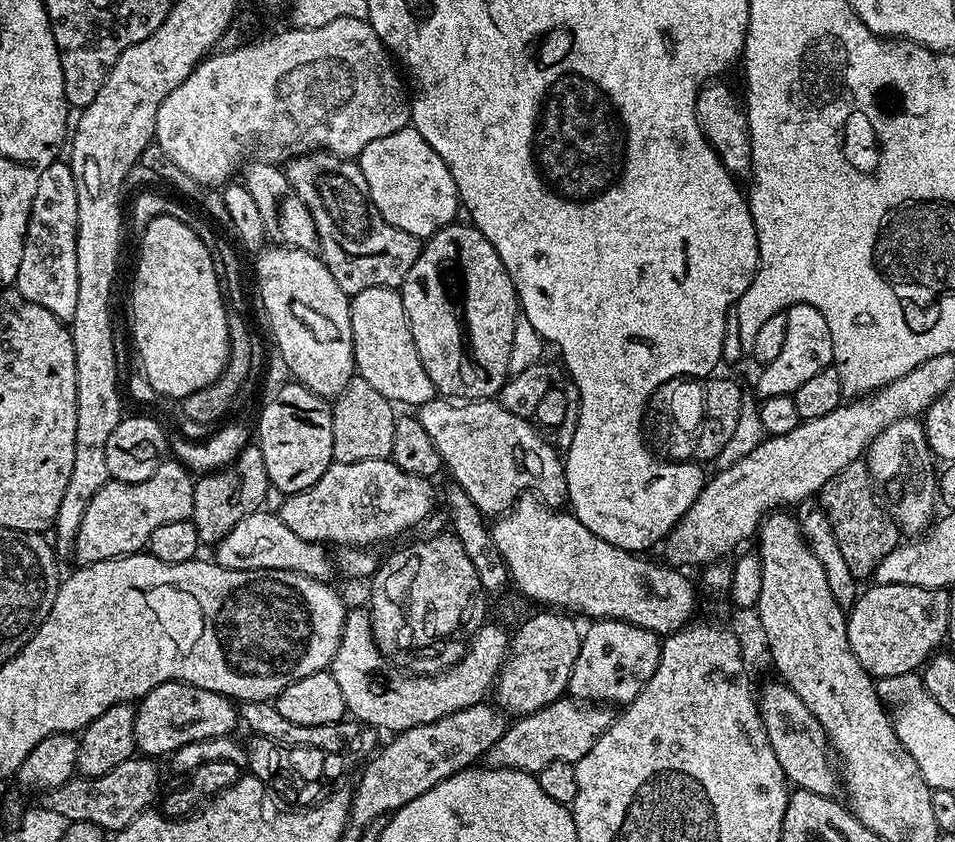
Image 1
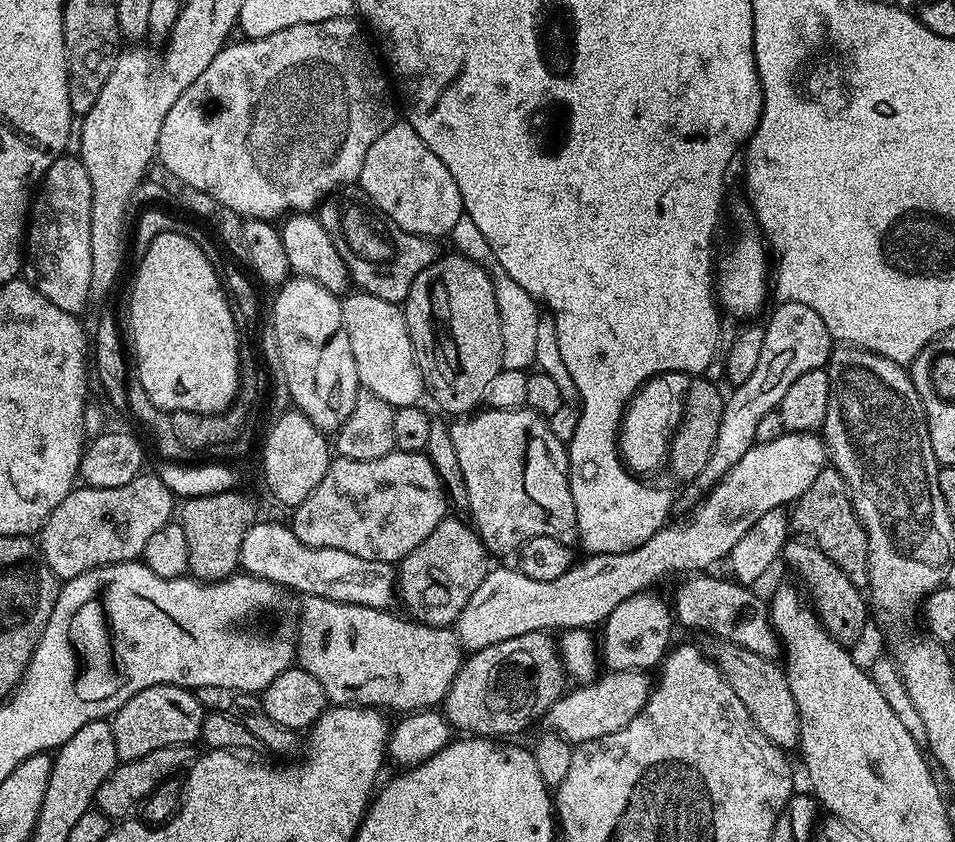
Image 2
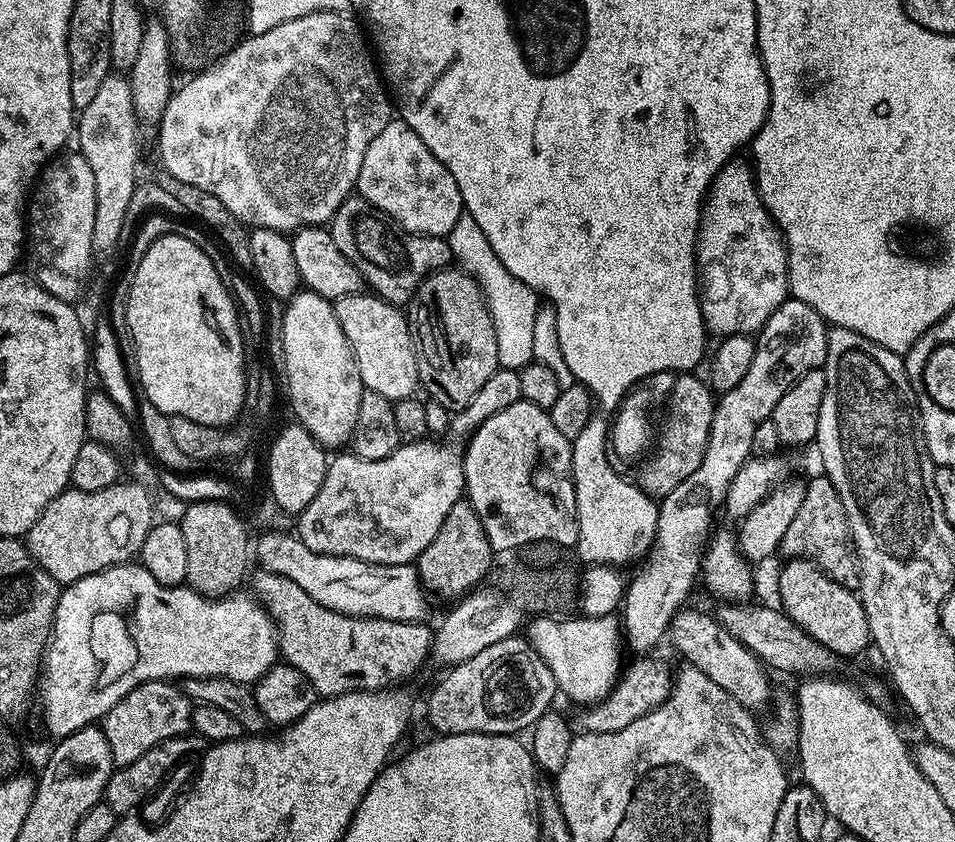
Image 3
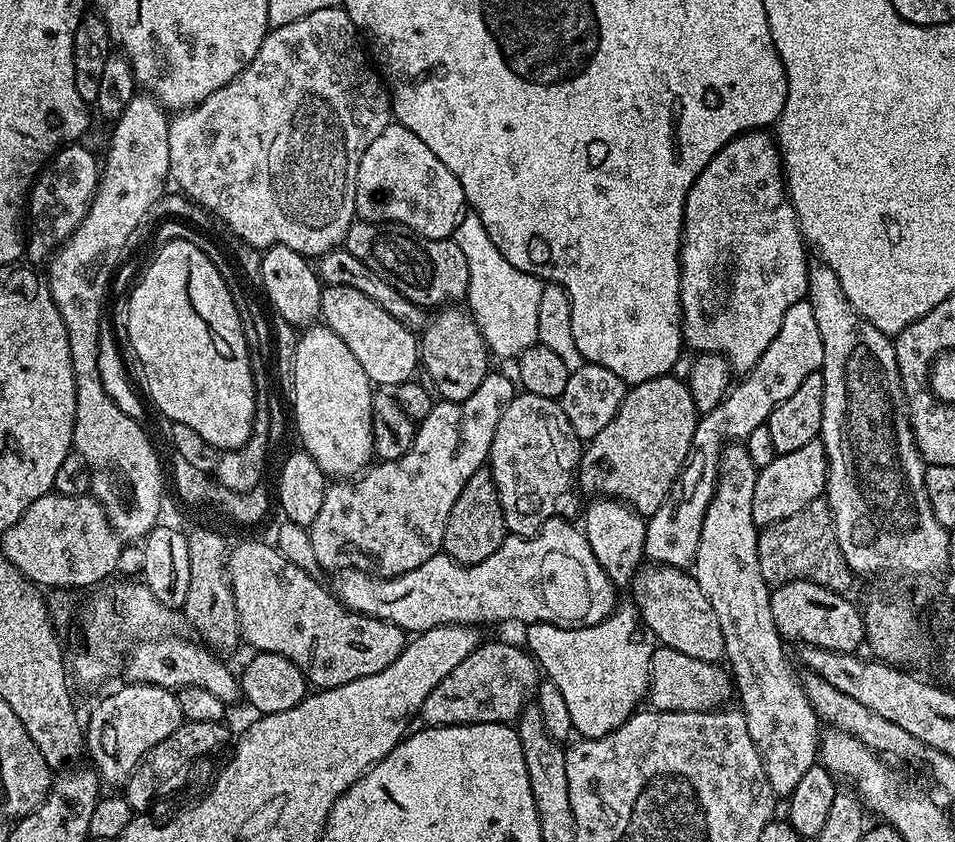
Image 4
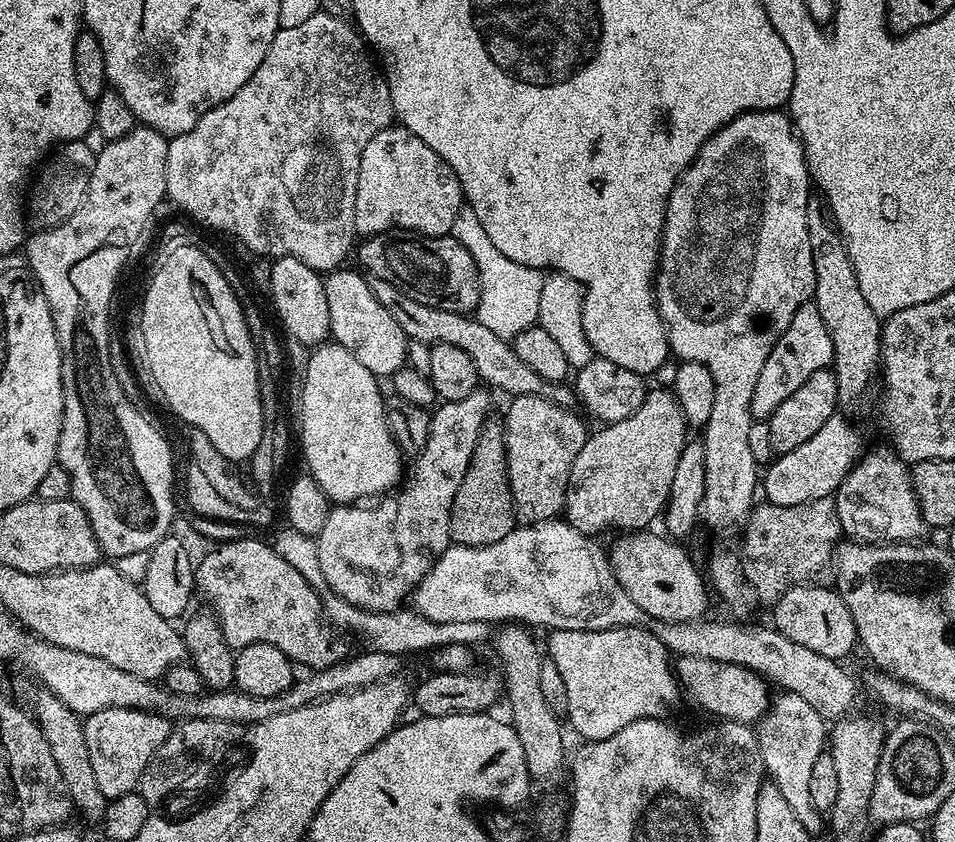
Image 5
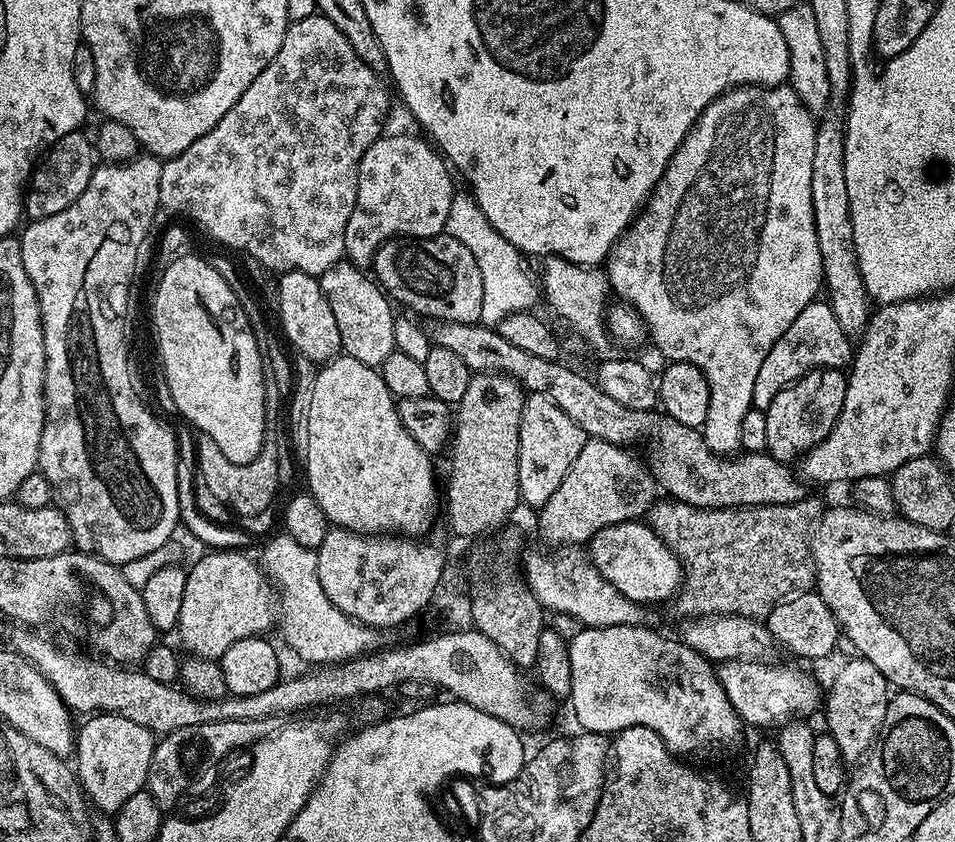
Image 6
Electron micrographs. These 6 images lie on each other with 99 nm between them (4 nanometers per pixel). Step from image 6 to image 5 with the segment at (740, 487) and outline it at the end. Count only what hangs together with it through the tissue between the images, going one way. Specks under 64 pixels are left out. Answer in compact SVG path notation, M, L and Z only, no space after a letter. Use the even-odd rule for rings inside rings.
M368 276L368 285L370 290L374 290L374 298L378 298L378 302L382 302L382 306L386 306L386 310L394 317L394 322L402 326L409 341L429 346L458 346L458 350L466 350L466 354L470 354L470 362L474 362L477 377L483 383L485 380L489 389L497 388L500 392L508 392L509 397L545 396L550 402L567 409L577 403L576 393L567 383L552 384L549 380L542 379L535 370L526 366L526 362L522 362L522 358L518 358L518 354L514 354L509 341L486 330L486 326L482 326L482 322L477 320L475 315L454 314L454 310L438 310L438 306L426 306L410 298L410 294L402 294L402 290L377 276Z

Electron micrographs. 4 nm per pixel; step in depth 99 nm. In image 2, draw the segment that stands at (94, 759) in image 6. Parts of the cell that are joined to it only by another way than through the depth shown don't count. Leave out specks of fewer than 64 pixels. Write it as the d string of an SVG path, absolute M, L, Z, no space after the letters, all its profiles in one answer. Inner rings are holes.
M173 684L150 686L134 694L134 698L130 698L130 702L123 704L111 717L117 757L121 761L133 760L142 758L142 754L150 754L150 750L171 744L195 745L201 739L205 715L206 709L195 691Z

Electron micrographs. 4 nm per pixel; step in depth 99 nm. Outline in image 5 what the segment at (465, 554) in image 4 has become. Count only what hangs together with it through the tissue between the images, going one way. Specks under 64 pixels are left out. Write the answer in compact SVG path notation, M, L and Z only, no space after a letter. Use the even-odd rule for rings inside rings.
M485 423L480 432L478 446L474 446L474 454L470 454L470 464L466 466L462 486L458 486L458 494L454 494L448 531L454 544L475 548L490 546L494 542L502 542L502 538L506 538L506 534L510 534L518 524L508 481L504 429L499 423L492 423Z

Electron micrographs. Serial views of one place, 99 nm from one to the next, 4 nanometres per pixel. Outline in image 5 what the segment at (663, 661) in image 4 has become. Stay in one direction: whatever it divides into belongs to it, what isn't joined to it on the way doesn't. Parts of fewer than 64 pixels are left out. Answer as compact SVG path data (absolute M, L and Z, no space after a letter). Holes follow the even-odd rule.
M681 656L675 661L674 671L683 695L689 696L702 711L709 712L717 721L733 720L739 724L755 725L764 716L770 703L768 681L734 662Z

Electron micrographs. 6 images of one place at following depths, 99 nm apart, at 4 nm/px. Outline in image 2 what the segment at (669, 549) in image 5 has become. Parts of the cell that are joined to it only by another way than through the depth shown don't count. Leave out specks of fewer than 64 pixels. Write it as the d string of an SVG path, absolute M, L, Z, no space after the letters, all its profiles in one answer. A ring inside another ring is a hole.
M743 650L733 652L736 653L728 661L723 661L722 668L734 694L742 698L750 718L756 723L756 729L777 748L795 749L800 742L800 715L783 667L775 659L767 656L759 656Z

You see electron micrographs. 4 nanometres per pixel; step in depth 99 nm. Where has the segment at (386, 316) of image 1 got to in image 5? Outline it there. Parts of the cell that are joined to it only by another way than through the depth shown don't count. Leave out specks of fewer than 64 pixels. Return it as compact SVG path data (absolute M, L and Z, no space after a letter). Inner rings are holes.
M341 266L335 272L324 276L326 303L330 309L331 339L342 345L366 370L370 370L377 378L391 378L396 371L405 367L408 359L408 335L394 322L394 317L374 298L374 290L370 290L368 276L363 271L351 272L348 266Z

